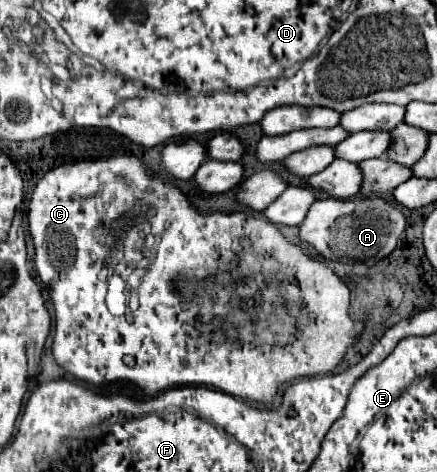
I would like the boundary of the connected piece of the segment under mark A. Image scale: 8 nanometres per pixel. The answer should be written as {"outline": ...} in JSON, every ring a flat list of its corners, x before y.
{"outline":[[354,196,346,200,320,198,312,204,308,216,300,224,300,240,312,244,328,260,372,266,396,248,404,228,404,214,378,196]]}

